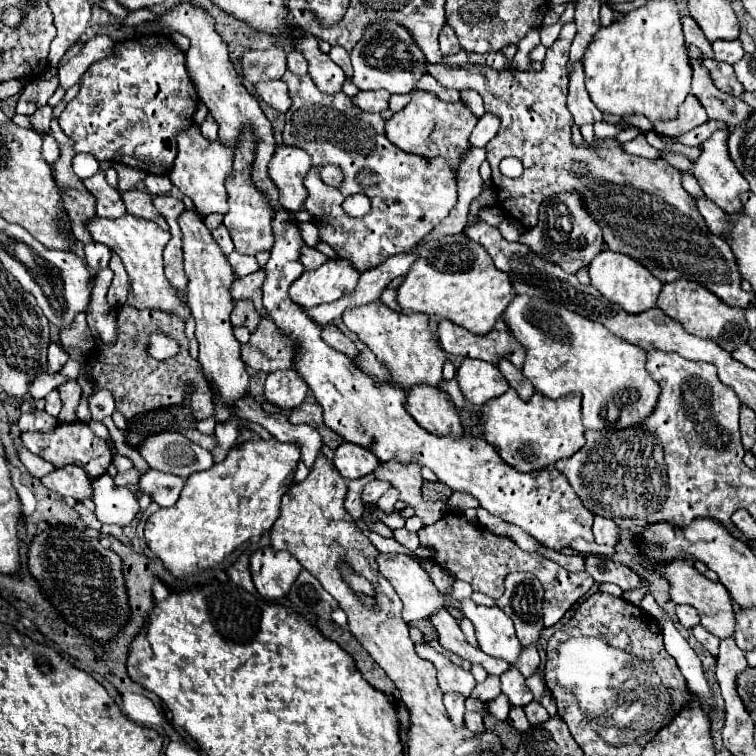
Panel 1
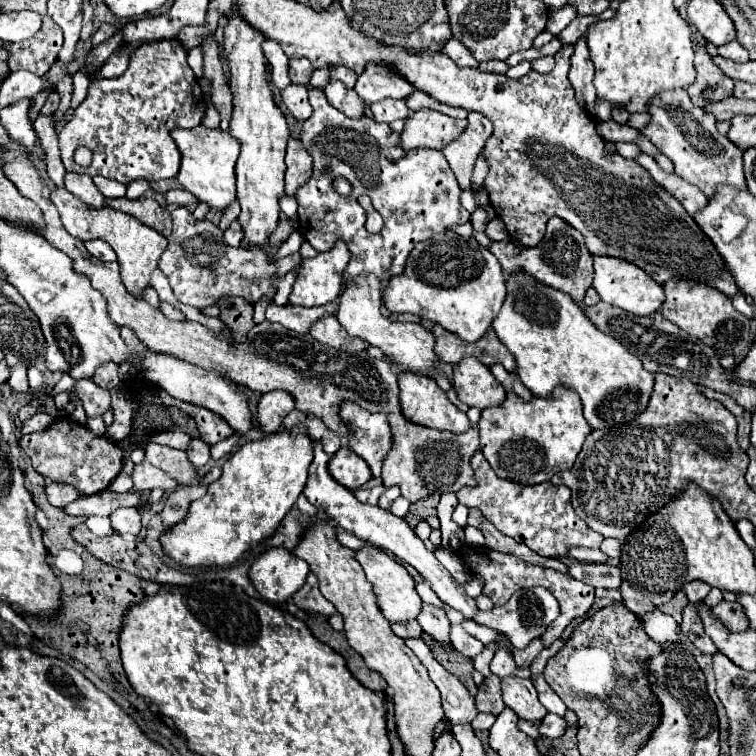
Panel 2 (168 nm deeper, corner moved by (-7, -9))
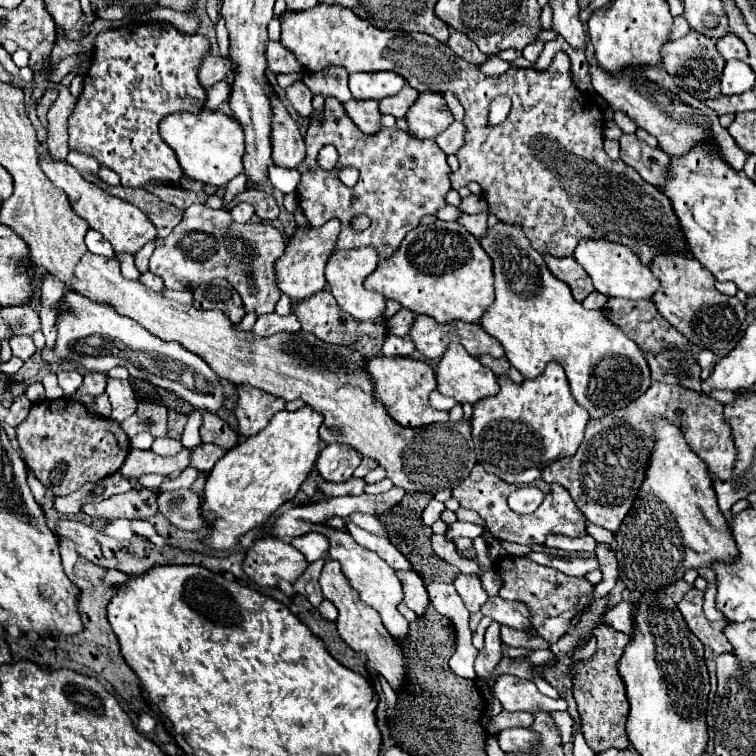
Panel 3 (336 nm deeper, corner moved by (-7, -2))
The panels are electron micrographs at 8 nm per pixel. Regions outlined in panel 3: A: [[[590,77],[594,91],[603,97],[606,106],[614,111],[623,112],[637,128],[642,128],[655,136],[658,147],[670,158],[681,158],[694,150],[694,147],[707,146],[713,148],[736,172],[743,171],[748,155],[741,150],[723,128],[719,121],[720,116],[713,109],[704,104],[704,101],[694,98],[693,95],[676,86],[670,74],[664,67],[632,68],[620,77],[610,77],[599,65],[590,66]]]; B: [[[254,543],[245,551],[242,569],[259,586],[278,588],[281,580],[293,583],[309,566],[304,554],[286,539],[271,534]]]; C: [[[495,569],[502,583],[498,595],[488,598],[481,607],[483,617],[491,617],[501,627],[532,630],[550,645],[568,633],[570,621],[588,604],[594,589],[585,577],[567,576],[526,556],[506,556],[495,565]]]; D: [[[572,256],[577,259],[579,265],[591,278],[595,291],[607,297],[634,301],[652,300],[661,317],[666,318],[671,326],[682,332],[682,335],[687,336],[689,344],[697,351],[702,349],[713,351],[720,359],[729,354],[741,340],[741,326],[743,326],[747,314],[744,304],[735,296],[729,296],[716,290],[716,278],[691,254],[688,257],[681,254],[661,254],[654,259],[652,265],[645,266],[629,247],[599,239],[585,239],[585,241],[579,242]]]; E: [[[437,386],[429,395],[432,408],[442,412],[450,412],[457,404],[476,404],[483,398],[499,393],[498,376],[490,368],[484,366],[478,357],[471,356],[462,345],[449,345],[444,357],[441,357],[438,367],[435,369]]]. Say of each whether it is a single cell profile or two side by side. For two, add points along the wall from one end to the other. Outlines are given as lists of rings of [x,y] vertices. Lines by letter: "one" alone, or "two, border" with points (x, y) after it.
A: one
B: one
C: two, border (498, 596), (504, 599), (519, 599), (523, 601), (529, 607), (532, 614), (532, 629)
D: two, border (649, 266), (651, 273), (659, 282), (659, 287), (653, 294), (652, 299)
E: two, border (436, 389), (444, 395), (452, 397), (458, 403)

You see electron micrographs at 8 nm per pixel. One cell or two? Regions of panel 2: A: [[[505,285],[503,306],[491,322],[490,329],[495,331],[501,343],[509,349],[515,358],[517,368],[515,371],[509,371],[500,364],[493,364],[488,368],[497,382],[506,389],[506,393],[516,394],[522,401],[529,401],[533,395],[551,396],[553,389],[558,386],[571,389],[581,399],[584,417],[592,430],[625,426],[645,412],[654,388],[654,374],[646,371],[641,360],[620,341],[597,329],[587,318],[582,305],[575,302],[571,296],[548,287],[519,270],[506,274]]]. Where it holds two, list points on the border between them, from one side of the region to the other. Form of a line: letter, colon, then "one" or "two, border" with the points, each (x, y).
A: two, border (515, 371), (518, 378), (533, 394)

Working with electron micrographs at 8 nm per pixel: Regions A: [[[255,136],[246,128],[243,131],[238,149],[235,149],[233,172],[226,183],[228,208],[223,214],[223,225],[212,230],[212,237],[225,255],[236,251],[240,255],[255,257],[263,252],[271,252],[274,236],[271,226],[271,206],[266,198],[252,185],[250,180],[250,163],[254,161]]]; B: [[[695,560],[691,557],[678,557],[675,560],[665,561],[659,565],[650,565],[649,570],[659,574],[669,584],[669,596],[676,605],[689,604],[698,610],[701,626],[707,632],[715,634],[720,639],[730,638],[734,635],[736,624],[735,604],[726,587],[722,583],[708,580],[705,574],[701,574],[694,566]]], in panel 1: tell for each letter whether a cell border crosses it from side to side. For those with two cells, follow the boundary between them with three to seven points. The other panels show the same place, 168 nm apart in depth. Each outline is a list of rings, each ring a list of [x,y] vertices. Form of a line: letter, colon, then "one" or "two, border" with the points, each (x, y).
A: two, border (222, 225), (227, 230), (235, 250)
B: one

